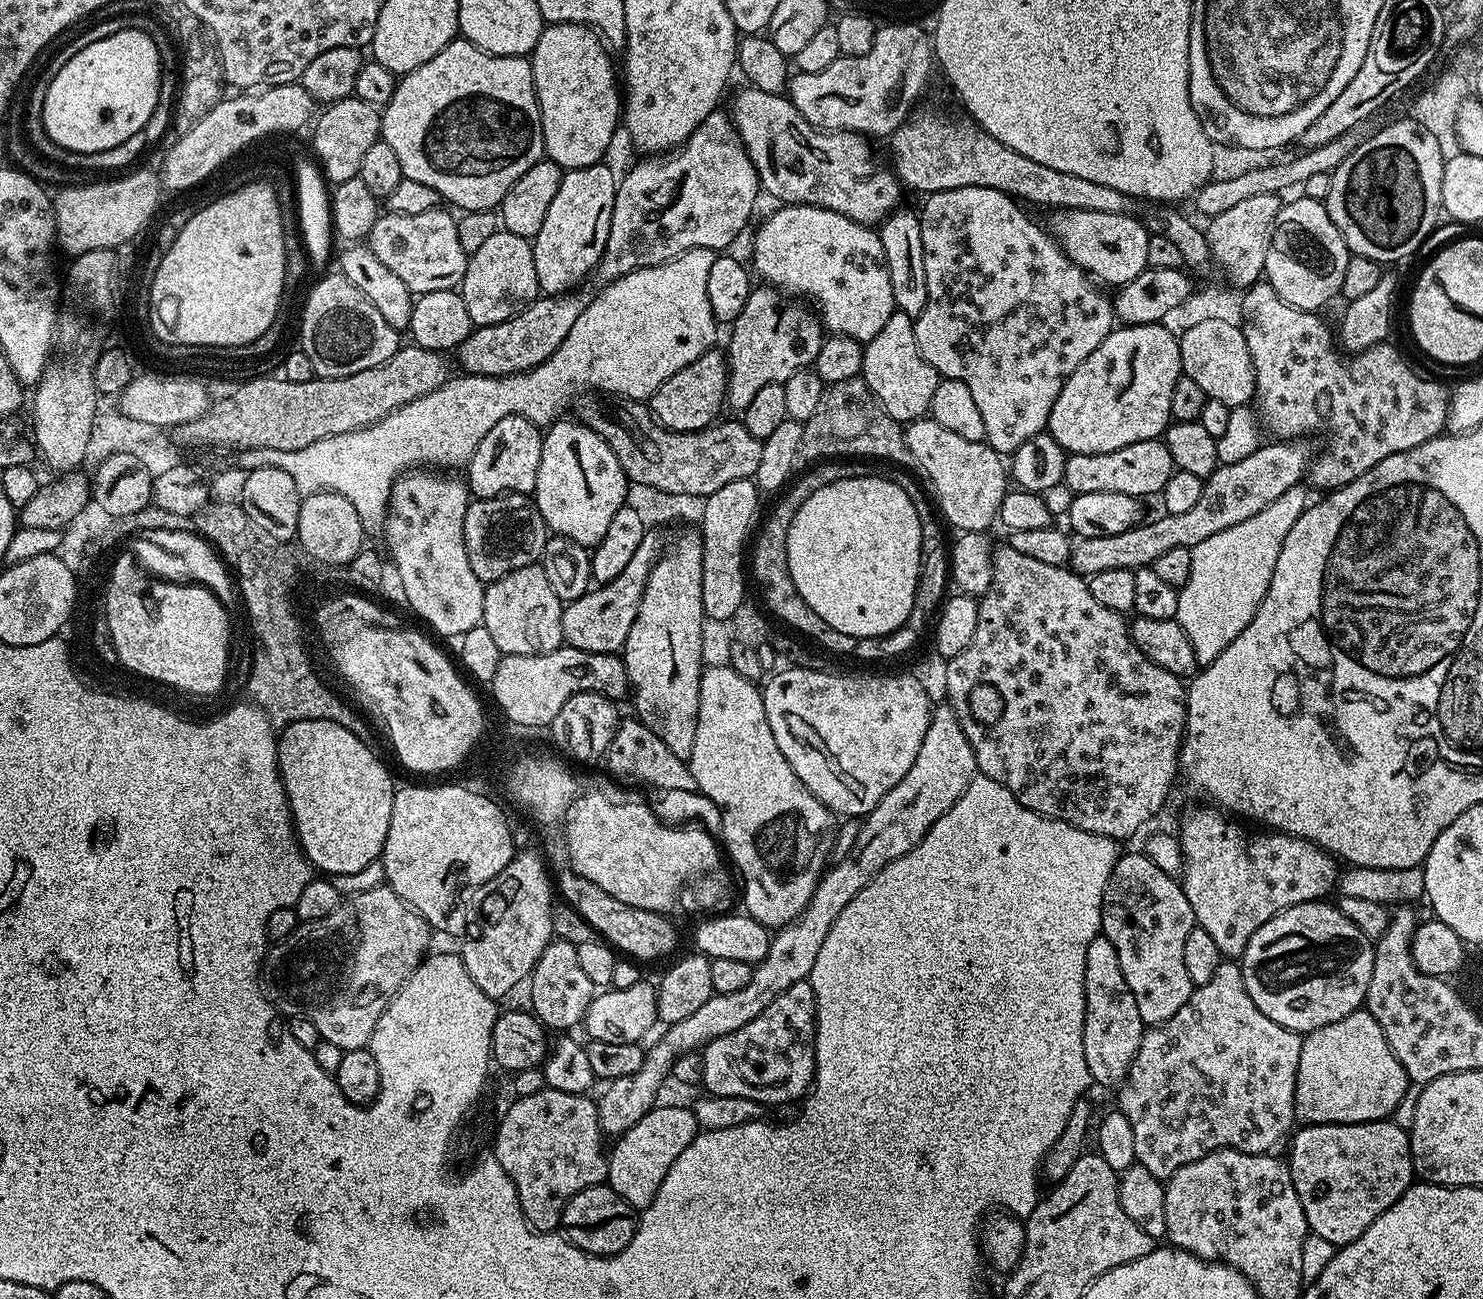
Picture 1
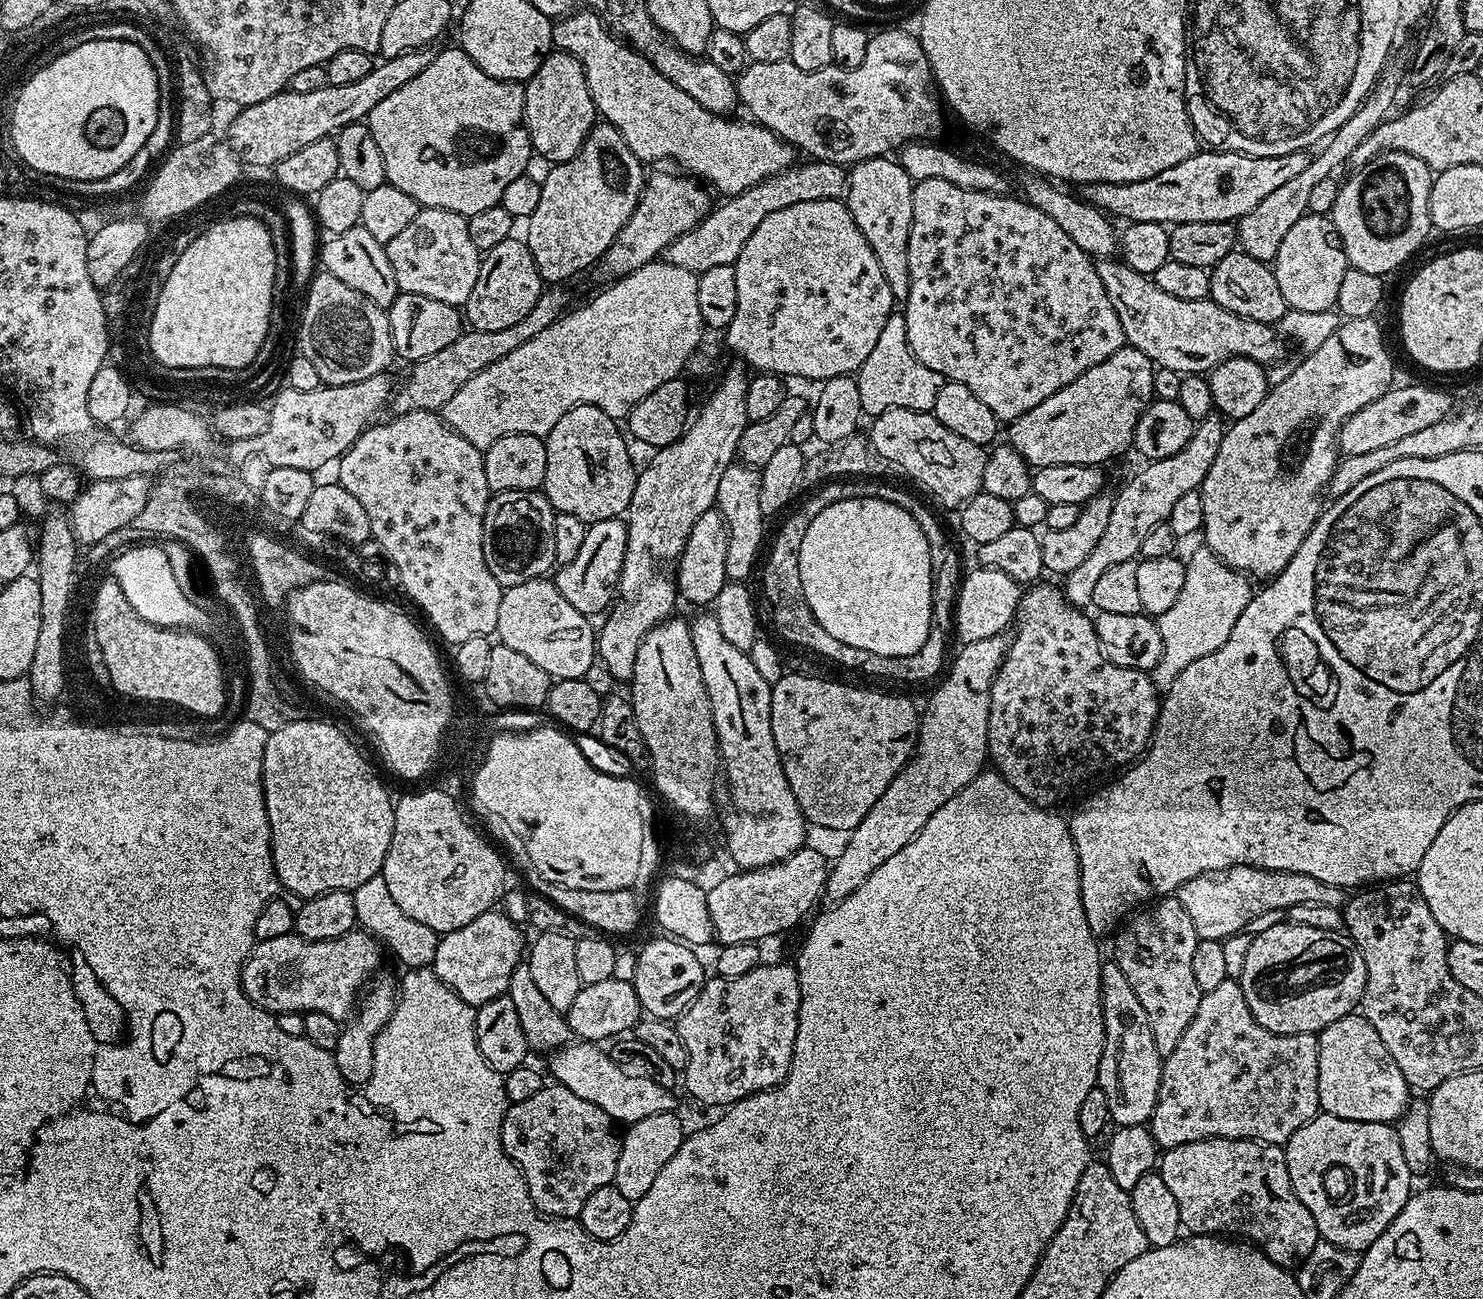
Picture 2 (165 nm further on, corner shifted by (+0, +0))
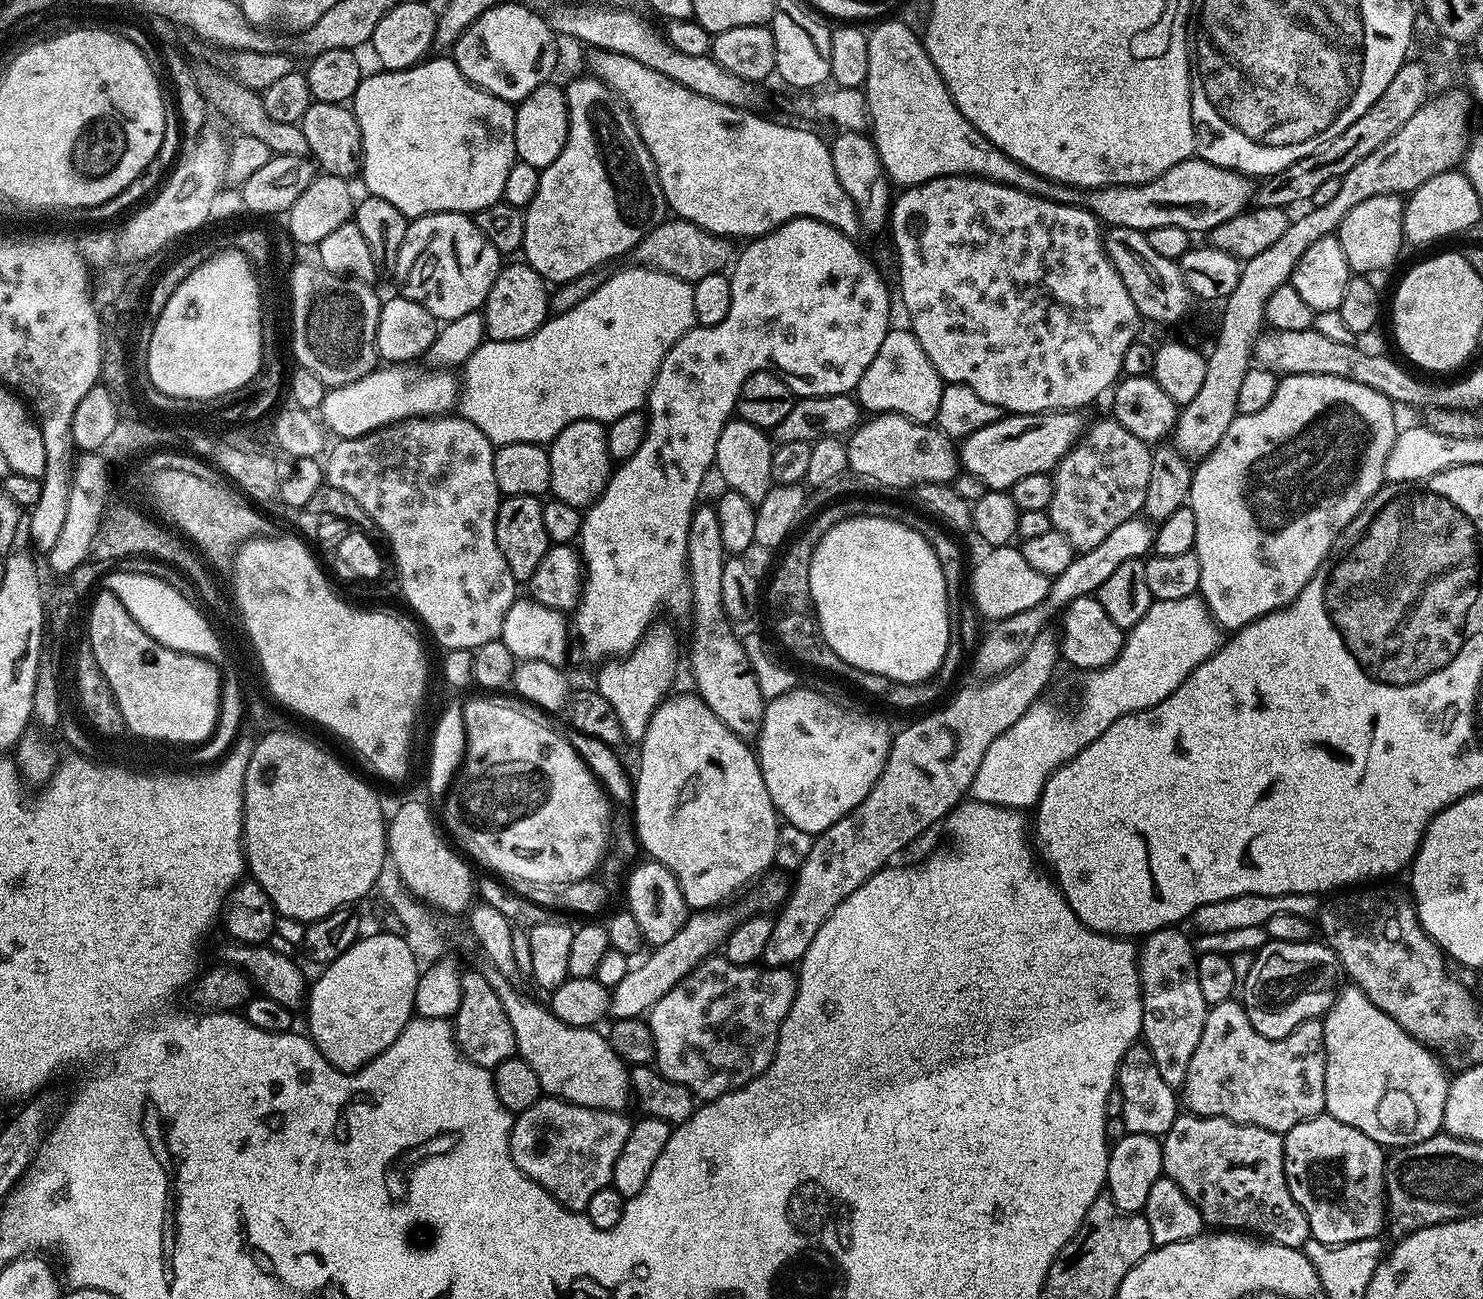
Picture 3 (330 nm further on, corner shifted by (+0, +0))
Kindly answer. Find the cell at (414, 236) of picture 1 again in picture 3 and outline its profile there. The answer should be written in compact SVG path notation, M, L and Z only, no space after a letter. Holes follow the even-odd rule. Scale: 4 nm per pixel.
M432 212L429 216L415 217L406 230L406 238L402 238L402 246L398 250L398 258L394 269L399 295L410 298L410 302L418 302L418 306L426 306L437 321L447 322L454 318L462 318L462 314L480 312L484 299L490 294L490 286L494 286L494 278L498 278L502 267L502 253L494 250L490 242L478 230L475 219L463 212Z

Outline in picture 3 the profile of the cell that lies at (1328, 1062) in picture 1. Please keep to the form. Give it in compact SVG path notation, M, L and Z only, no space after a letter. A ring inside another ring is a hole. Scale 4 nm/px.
M1348 986L1343 992L1322 1017L1327 1115L1362 1130L1366 1138L1392 1150L1437 1135L1444 1127L1450 1083L1445 1065L1435 1052L1406 1034L1390 1014L1378 1010L1362 989Z

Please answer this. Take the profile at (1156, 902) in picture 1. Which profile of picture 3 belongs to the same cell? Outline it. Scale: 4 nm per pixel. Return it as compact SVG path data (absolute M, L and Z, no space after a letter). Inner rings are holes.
M1173 926L1152 932L1149 936L1143 937L1138 948L1142 1040L1147 1044L1154 1058L1154 1066L1158 1066L1158 1074L1162 1074L1166 1086L1177 1090L1183 1089L1186 1070L1190 1066L1190 1058L1194 1058L1194 1050L1198 1047L1198 1041L1202 1038L1202 1026L1206 1026L1206 1014L1210 1007L1206 998L1202 998L1202 989L1198 987L1197 949L1193 941L1191 944L1180 931L1179 927Z

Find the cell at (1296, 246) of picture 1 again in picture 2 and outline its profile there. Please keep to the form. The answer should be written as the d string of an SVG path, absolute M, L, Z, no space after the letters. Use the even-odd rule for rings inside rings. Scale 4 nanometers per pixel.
M1309 212L1290 226L1274 261L1278 286L1286 298L1289 309L1298 311L1326 311L1336 308L1338 289L1342 287L1342 274L1349 268L1342 238L1334 226L1331 215L1319 216Z

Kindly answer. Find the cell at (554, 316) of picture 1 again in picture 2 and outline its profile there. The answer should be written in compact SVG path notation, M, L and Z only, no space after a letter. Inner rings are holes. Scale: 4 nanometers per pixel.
M656 172L653 176L651 173L645 179L644 193L640 195L640 201L634 210L634 214L630 214L626 226L622 226L618 238L614 238L614 242L610 242L602 261L602 267L612 275L612 278L628 276L634 270L653 263L657 257L668 249L670 242L674 242L674 238L686 234L686 230L693 229L702 217L711 212L712 201L710 202L710 196L706 192L708 190L702 187L699 181L687 174L676 175L680 176L663 176L662 173Z

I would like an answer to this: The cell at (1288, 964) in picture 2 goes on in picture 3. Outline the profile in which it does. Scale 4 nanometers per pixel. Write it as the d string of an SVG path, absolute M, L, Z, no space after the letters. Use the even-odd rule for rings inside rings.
M1269 940L1255 953L1248 977L1243 977L1242 1003L1254 1030L1266 1038L1286 1038L1302 1022L1323 1017L1337 995L1340 961L1323 942L1295 944Z

